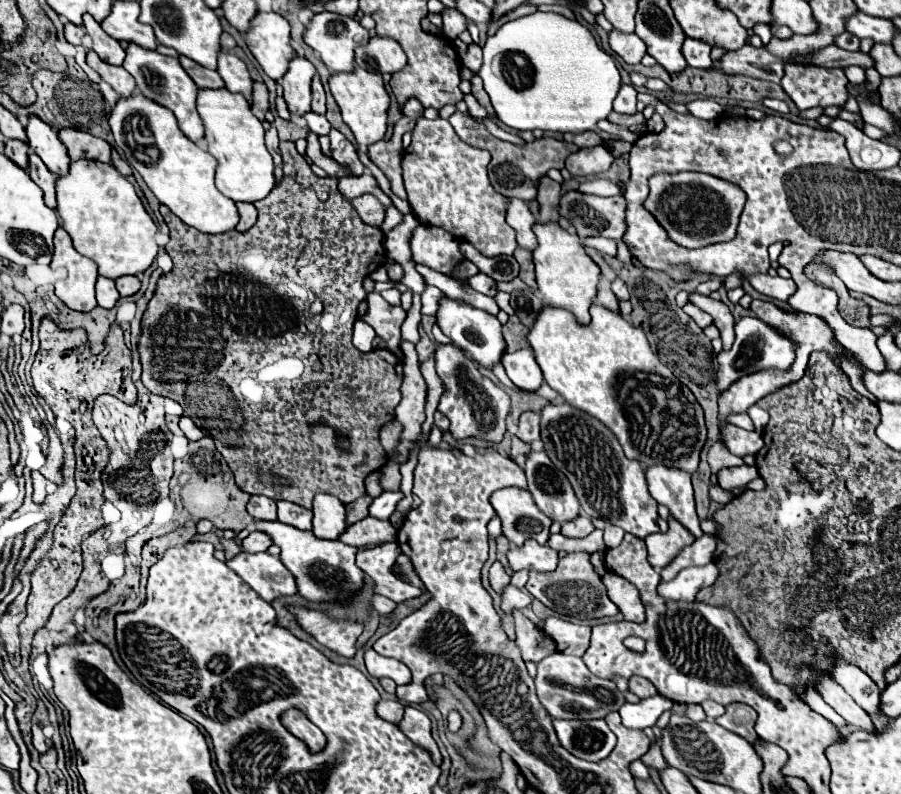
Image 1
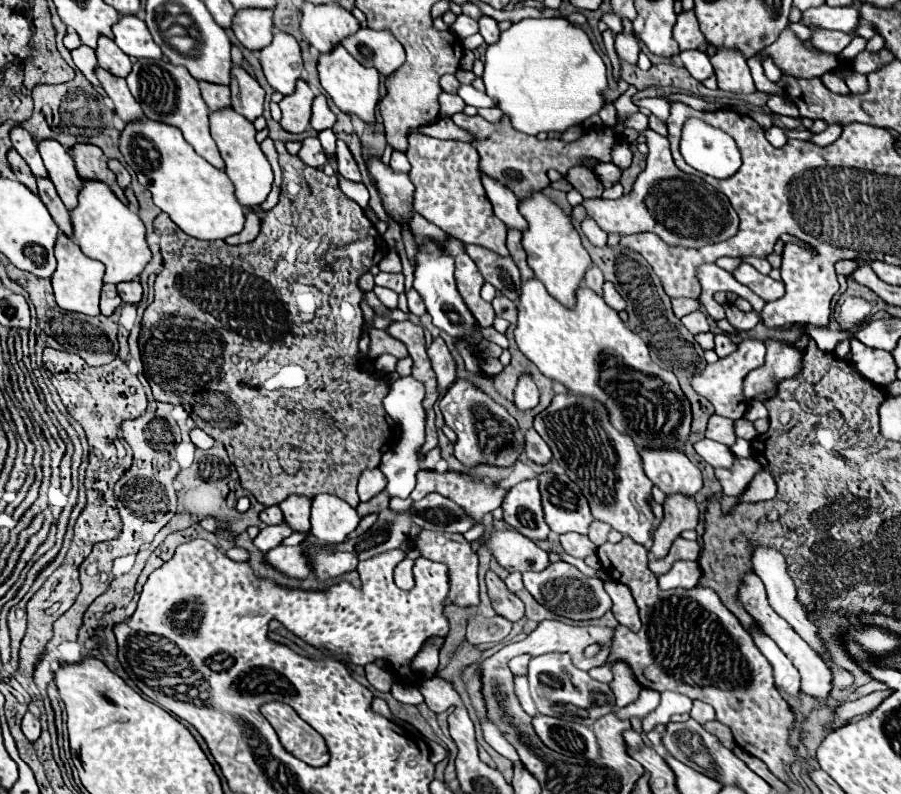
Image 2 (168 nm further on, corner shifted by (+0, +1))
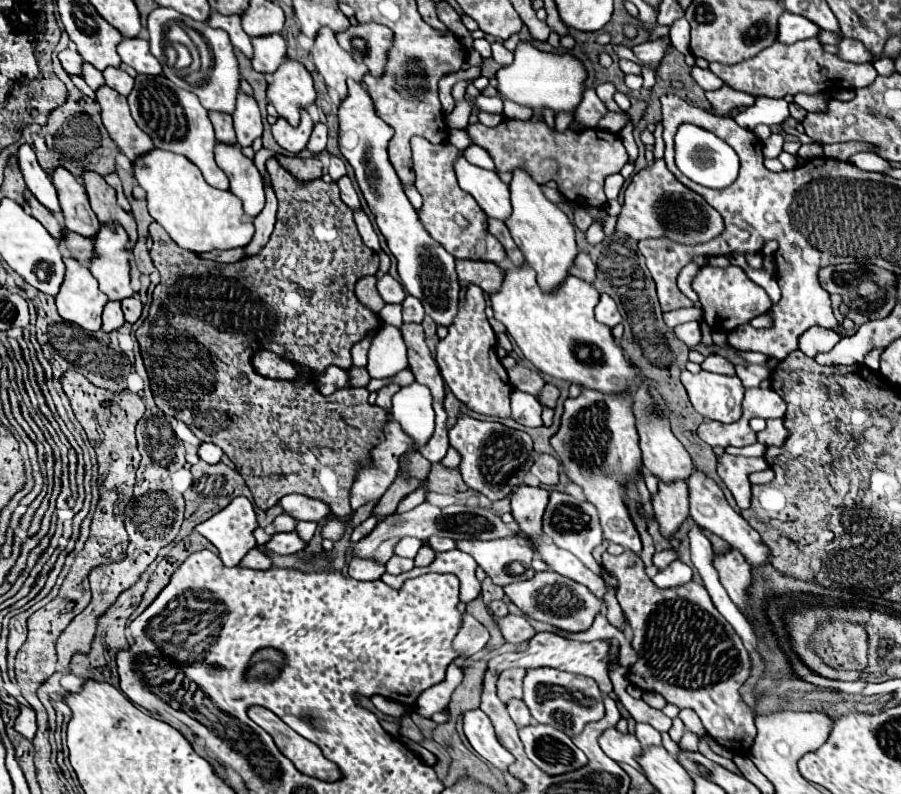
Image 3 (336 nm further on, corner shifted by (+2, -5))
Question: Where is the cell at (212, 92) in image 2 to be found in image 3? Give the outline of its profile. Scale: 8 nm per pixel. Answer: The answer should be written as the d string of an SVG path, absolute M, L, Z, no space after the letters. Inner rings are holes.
M210 111L210 121L214 125L216 131L216 139L222 143L236 143L236 135L234 135L234 127L232 127L232 115L220 113L220 111Z

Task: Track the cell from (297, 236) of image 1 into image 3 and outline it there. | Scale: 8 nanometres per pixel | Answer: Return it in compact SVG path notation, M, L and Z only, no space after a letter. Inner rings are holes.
M268 159L266 161L266 169L270 173L270 179L272 179L272 187L274 187L274 193L278 197L278 221L276 221L276 227L274 227L274 233L270 237L270 241L262 247L262 251L258 255L250 255L250 257L244 257L236 263L220 263L220 261L210 261L210 259L202 259L198 253L194 251L186 251L182 247L178 247L170 235L158 225L158 223L152 223L150 225L150 237L154 241L152 249L150 249L150 255L152 255L152 261L156 265L156 269L160 271L160 283L156 285L154 289L154 301L152 301L152 307L150 307L150 313L148 317L144 319L144 323L140 325L140 329L136 329L136 339L140 343L140 351L142 351L142 359L144 359L144 365L146 365L146 371L148 371L148 377L150 377L150 387L152 387L152 393L154 393L154 401L156 405L166 413L166 415L172 415L180 421L184 421L192 433L200 439L200 441L208 441L208 443L214 443L218 445L230 459L232 463L236 465L236 471L244 477L246 485L250 487L252 491L252 497L254 497L254 503L260 507L260 509L270 509L274 507L284 495L290 495L290 493L302 493L302 495L308 495L308 497L314 497L314 499L320 499L324 501L326 505L332 507L332 513L338 515L338 517L348 517L354 509L350 507L350 489L352 489L352 483L356 479L356 473L360 467L366 467L372 463L372 455L370 451L384 439L384 427L386 427L386 419L388 419L388 413L382 411L382 407L378 405L370 405L368 403L368 389L354 389L354 387L346 387L346 389L338 389L334 391L332 395L324 397L318 387L314 383L308 383L308 373L324 373L328 369L328 365L336 363L350 363L350 349L352 345L362 339L370 329L376 329L378 327L378 317L376 313L372 313L370 309L366 309L354 295L354 283L358 281L358 277L362 275L374 275L378 271L378 253L372 251L370 247L364 245L358 229L356 229L356 223L352 219L352 209L346 207L346 203L340 199L340 189L336 183L324 183L322 179L312 179L312 181L300 181L296 179L290 171L286 171L284 167L280 167L278 159ZM246 349L250 353L256 353L256 351L262 351L262 349L268 349L268 351L274 351L278 355L282 355L282 359L290 359L292 363L298 363L304 373L294 379L294 381L280 381L280 379L268 379L268 377L262 377L260 373L256 373L256 369L252 367L252 357L246 357Z

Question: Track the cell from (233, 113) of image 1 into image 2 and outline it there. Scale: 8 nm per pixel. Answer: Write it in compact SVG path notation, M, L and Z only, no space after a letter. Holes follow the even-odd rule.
M222 109L216 113L210 113L210 129L212 129L212 139L216 141L220 155L226 163L226 175L236 187L236 199L240 201L240 205L256 207L262 201L266 201L272 189L272 169L260 145L254 139L256 137L254 125L246 121L242 115L238 115L234 109Z

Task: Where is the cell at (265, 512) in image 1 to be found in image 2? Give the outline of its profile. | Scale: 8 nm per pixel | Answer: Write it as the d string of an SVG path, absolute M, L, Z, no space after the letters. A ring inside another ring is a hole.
M266 507L262 513L260 513L260 519L264 525L280 525L284 523L284 515L280 513L280 507Z

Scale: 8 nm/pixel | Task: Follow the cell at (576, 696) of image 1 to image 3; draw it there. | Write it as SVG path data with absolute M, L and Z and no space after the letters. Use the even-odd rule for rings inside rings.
M554 667L528 669L524 677L524 703L538 723L552 725L570 737L576 737L586 723L604 717L604 693L598 689L596 681Z

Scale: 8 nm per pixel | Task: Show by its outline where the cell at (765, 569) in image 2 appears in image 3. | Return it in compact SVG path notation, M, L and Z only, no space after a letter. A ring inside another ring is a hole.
M694 469L694 477L688 479L688 487L690 487L690 515L692 515L692 519L694 519L700 527L712 531L714 535L718 535L718 537L722 537L726 543L730 543L734 549L738 549L738 551L744 555L744 559L746 559L754 569L760 569L760 567L772 563L772 561L770 561L770 559L772 559L770 549L762 543L758 531L754 531L754 529L742 519L742 515L736 513L736 511L728 505L728 501L724 499L724 493L720 491L720 487L718 487L712 479L708 479L706 475L702 475L700 471Z

